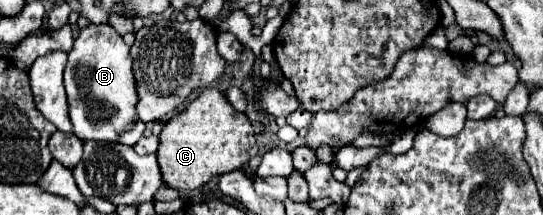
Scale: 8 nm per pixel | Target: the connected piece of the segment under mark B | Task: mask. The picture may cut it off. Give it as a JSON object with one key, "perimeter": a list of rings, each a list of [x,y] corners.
{"perimeter":[[[87,24],[79,30],[65,68],[65,90],[73,134],[81,140],[109,140],[133,146],[145,130],[135,114],[137,92],[129,46],[111,24]]]}

